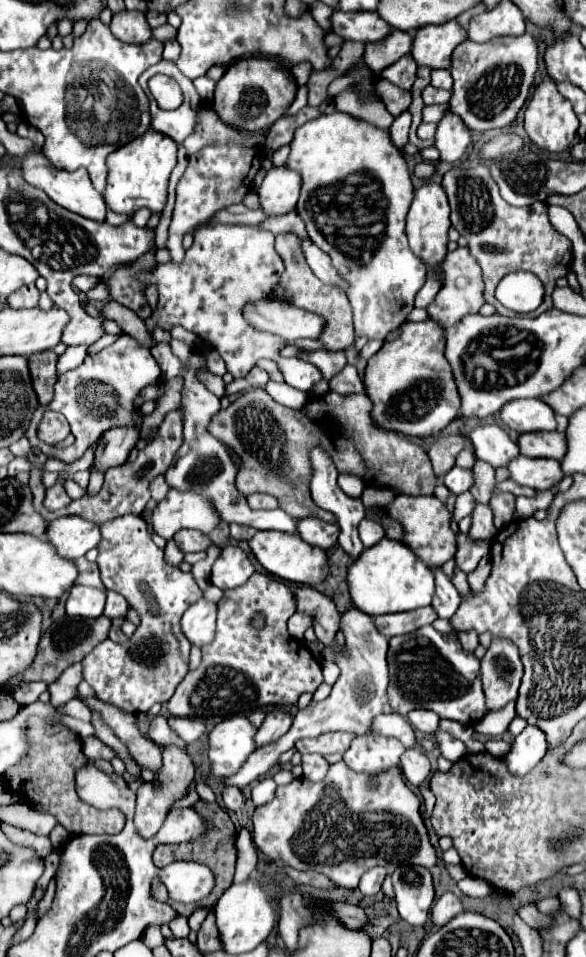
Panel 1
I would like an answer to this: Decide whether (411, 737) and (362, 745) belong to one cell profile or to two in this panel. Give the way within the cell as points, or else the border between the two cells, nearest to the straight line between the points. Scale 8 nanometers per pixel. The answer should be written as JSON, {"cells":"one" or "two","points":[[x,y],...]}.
{"cells":"two","points":[[372,733],[395,737],[406,749]]}

